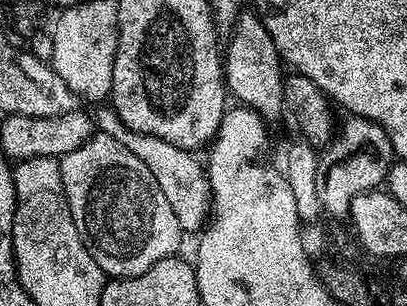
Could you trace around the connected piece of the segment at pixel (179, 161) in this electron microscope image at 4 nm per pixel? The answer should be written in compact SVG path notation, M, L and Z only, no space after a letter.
M101 105L95 111L95 127L100 134L110 135L123 149L135 153L143 165L147 165L147 170L151 172L151 177L155 177L155 185L163 192L163 197L171 204L171 209L175 212L175 217L179 221L182 232L200 232L206 226L211 215L211 204L213 194L209 192L209 177L206 168L197 160L198 156L191 151L185 151L182 147L171 145L171 141L163 141L159 137L151 137L145 133L139 133L127 125L114 113L112 106Z

